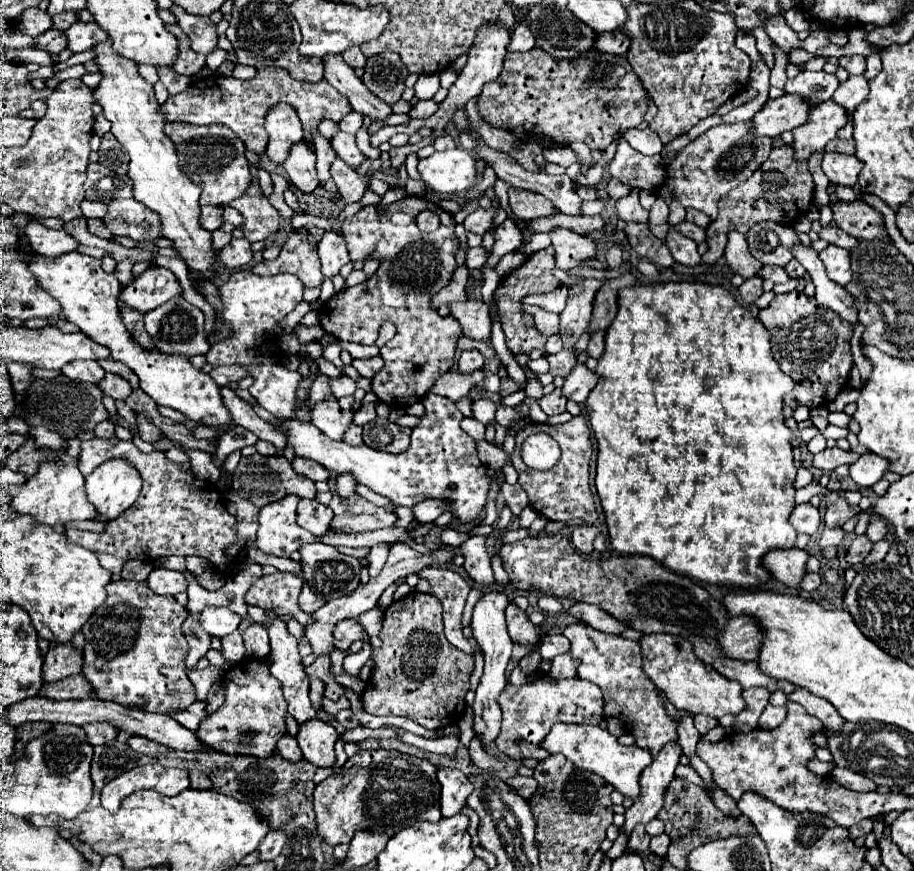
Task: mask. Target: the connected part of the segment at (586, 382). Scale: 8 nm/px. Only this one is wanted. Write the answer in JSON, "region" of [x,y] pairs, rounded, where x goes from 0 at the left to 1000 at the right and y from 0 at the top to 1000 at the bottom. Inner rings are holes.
{"region":[[[633,417],[618,433],[616,456],[623,460],[629,460],[629,463],[638,463],[642,458],[642,454],[647,451],[647,447],[653,442],[653,437],[655,437],[653,431],[649,426],[644,426],[638,417]]]}

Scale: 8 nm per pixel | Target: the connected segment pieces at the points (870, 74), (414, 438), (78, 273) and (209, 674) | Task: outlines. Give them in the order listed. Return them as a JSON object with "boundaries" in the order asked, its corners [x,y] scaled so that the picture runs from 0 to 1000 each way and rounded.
{"boundaries":[[[[953,61],[951,65],[949,65],[949,79],[946,79],[946,88],[949,91],[955,91],[960,84],[964,82],[964,68],[962,68],[962,61]]],[[[469,451],[461,463],[465,465],[465,474],[450,495],[447,515],[437,522],[417,520],[402,511],[384,513],[375,506],[364,506],[356,502],[342,486],[321,481],[310,483],[316,493],[314,509],[327,525],[342,527],[356,534],[360,541],[386,545],[391,555],[402,557],[406,564],[423,571],[430,580],[450,582],[465,573],[482,573],[491,577],[491,589],[496,589],[504,603],[522,603],[537,561],[533,536],[522,525],[522,509],[504,493],[502,486],[507,476],[496,460],[487,460],[485,456]]],[[[80,288],[62,297],[51,297],[45,293],[27,293],[27,297],[32,300],[34,313],[38,313],[43,320],[43,327],[67,348],[69,364],[75,371],[82,371],[104,394],[117,398],[126,414],[141,419],[152,433],[154,449],[159,449],[172,465],[194,470],[207,483],[222,483],[229,490],[253,486],[253,476],[240,454],[240,442],[224,426],[211,421],[209,414],[198,408],[181,408],[172,401],[163,403],[146,392],[135,373],[128,350],[132,325],[126,320],[126,316],[111,309],[111,297],[97,295],[89,288]]],[[[232,765],[222,769],[206,769],[205,775],[214,790],[214,805],[223,805],[233,784],[243,778],[243,772]]]]}

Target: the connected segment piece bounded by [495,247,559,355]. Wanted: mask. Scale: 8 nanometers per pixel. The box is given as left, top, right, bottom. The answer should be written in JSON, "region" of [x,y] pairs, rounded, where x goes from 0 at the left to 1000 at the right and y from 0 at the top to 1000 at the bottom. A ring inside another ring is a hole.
{"region":[[[605,284],[592,286],[583,295],[579,295],[574,300],[574,304],[570,304],[557,318],[553,318],[542,334],[544,352],[546,352],[546,369],[548,369],[548,375],[550,375],[550,382],[553,382],[553,392],[555,392],[555,398],[559,401],[559,405],[563,405],[563,408],[566,405],[581,405],[583,401],[594,401],[596,398],[598,389],[592,387],[592,382],[588,382],[583,364],[570,359],[570,343],[574,339],[581,339],[581,336],[603,336],[612,330],[612,323],[603,313],[605,304],[607,304]]]}

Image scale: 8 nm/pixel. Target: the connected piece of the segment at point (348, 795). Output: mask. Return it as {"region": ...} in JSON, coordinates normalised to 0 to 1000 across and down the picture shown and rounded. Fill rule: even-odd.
{"region":[[[395,860],[388,869],[380,871],[371,890],[362,890],[345,904],[342,924],[347,954],[360,970],[382,968],[391,954],[408,954],[430,961],[458,943],[480,943],[480,915],[482,901],[478,897],[478,881],[469,874],[439,862]]]}

